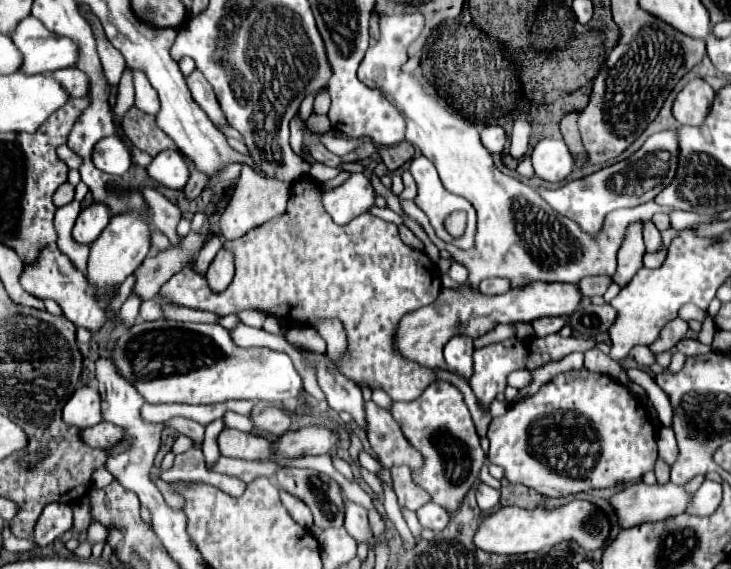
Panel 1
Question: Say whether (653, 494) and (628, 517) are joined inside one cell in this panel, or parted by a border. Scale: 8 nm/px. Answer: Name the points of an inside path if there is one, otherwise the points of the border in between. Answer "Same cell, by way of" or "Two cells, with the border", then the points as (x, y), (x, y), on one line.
Same cell, by way of (640, 504)

